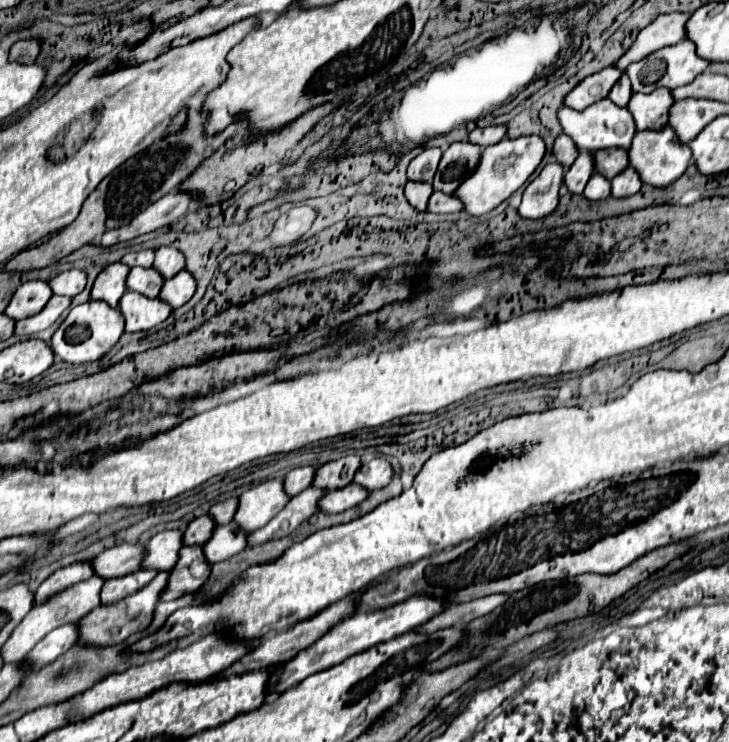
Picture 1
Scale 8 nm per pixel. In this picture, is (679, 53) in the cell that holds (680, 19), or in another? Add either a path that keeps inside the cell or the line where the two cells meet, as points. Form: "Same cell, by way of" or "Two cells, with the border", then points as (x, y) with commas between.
Two cells, with the border (625, 70), (632, 62), (642, 60), (642, 58), (660, 48), (678, 44), (678, 42), (687, 37)

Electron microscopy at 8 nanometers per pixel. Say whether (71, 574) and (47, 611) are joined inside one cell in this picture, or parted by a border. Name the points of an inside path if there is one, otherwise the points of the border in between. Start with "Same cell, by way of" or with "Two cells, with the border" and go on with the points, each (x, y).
Two cells, with the border (35, 605), (42, 603), (47, 597), (60, 592), (60, 590), (91, 578), (95, 573)

